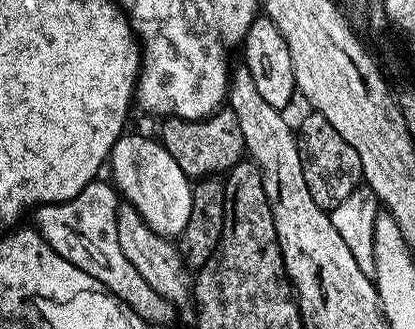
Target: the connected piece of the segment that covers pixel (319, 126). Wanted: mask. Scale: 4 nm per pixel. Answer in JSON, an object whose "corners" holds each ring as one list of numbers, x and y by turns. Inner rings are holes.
{"corners":[[309,112,309,117,298,125,298,136,296,146,302,159,302,175,306,175,306,187,310,187,310,196,314,198,314,203,326,211,331,211,346,199,362,181,362,159,358,159,358,151,326,123,326,119,321,113]]}

